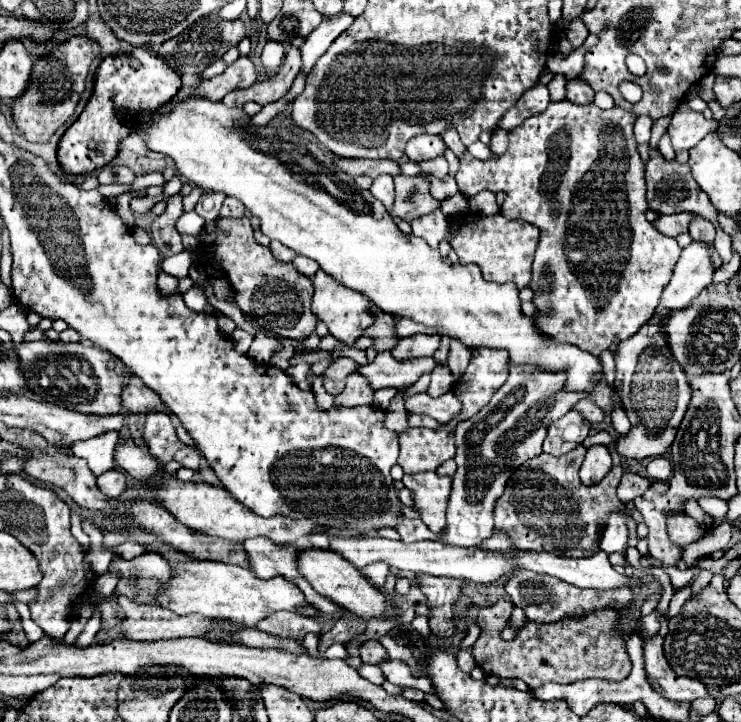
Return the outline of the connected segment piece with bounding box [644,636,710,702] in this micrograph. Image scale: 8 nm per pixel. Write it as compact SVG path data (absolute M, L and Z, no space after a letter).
M654 636L648 644L644 644L644 664L652 688L674 702L692 702L696 698L710 696L700 680L676 676L676 672L666 662L662 644L664 640L660 636Z

